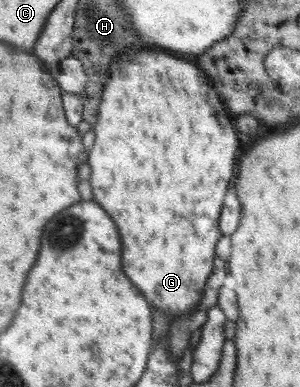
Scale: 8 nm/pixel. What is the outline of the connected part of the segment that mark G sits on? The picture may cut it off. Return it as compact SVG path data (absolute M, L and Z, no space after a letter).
M134 50L132 53L127 52L125 55L121 55L119 59L115 59L111 63L109 67L111 75L109 81L105 83L101 95L97 115L98 121L93 126L96 139L92 147L88 149L89 158L87 163L92 170L90 185L92 186L92 193L94 193L94 201L98 205L102 205L102 209L106 209L106 213L110 213L112 221L118 225L118 231L120 231L120 237L122 237L122 269L124 269L126 277L142 291L142 295L150 301L150 305L154 309L160 309L162 313L166 313L169 319L173 319L184 317L193 312L202 300L204 285L206 285L206 281L212 273L214 249L216 249L216 243L220 239L218 219L220 219L222 199L224 199L224 195L227 195L227 191L235 179L235 171L238 167L236 153L238 153L242 137L239 135L227 108L221 102L217 91L211 86L207 75L196 64L184 60L184 58L166 54L163 50Z

